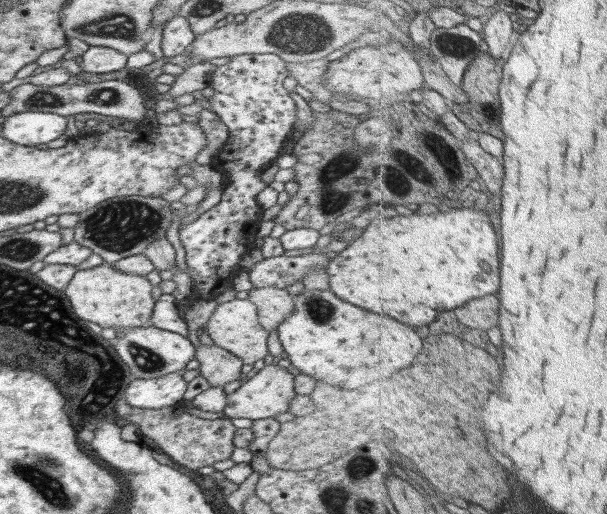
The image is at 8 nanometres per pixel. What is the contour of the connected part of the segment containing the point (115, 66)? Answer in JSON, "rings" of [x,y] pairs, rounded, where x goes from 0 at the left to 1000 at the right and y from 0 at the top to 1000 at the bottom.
{"rings":[[[148,89],[147,97],[133,109],[133,130],[140,140],[155,140],[157,144],[178,144],[208,140],[211,111],[189,97]]]}

